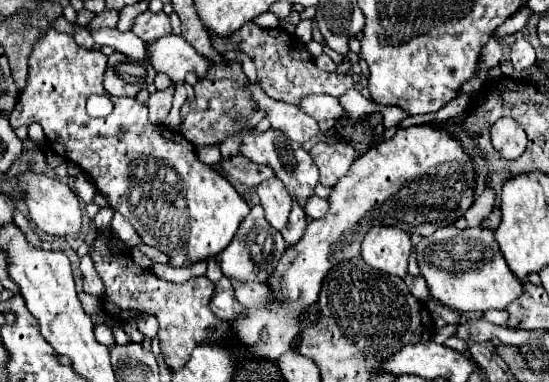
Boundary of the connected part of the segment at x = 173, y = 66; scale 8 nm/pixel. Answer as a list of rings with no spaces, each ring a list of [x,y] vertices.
[[[168,34],[156,42],[146,44],[148,52],[148,64],[156,72],[168,74],[175,84],[175,93],[170,110],[164,124],[170,130],[178,130],[181,124],[180,109],[187,98],[184,87],[186,72],[196,70],[198,76],[204,76],[208,72],[210,62],[200,56],[182,36]]]

